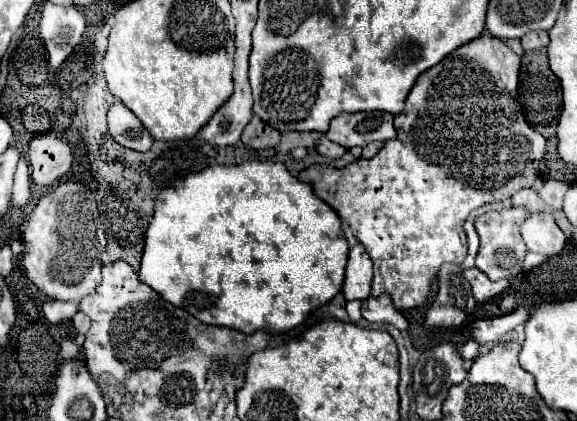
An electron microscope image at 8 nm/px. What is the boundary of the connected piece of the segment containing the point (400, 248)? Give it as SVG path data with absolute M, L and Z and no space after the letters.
M483 31L483 35L461 45L417 79L405 109L395 115L397 137L387 141L373 159L361 157L343 169L311 165L299 173L299 179L311 183L317 197L329 203L351 225L357 241L365 245L375 271L373 297L391 295L399 311L427 305L439 267L443 263L461 265L467 257L463 223L469 213L485 203L509 199L519 189L535 183L539 161L545 153L545 137L527 123L525 111L517 101L519 71L521 57L505 41Z

